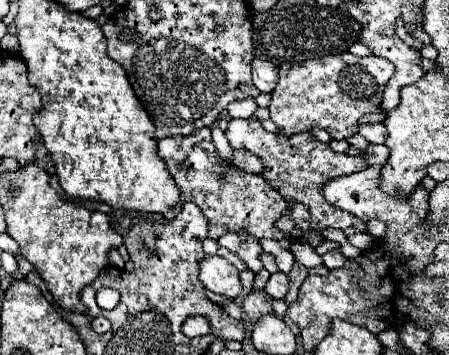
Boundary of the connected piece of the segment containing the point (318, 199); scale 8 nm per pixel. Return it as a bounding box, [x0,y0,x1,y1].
[226,116,368,232]

